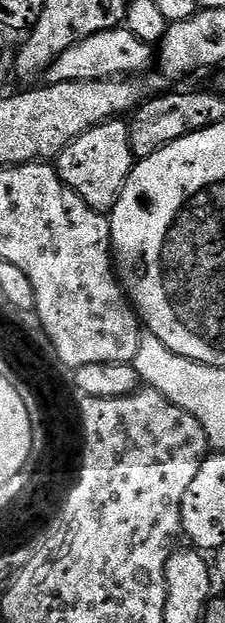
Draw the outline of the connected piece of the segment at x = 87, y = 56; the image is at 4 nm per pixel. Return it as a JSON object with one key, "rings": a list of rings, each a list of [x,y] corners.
{"rings":[[[125,27],[101,31],[97,35],[89,35],[81,43],[69,47],[57,58],[45,74],[46,84],[69,83],[70,81],[110,81],[127,79],[139,75],[142,69],[153,65],[153,49],[148,42],[137,39]]]}

